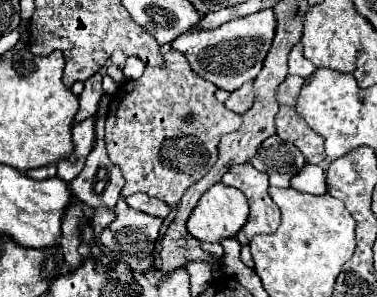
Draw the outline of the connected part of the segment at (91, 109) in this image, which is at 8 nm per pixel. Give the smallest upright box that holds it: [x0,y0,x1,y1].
[75,73,103,121]

